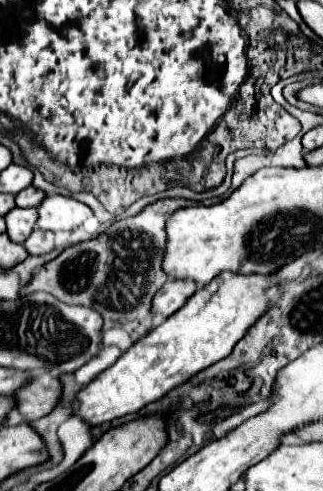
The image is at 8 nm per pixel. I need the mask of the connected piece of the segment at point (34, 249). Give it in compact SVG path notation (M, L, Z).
M35 228L33 234L23 242L23 246L27 248L27 252L29 252L31 256L47 254L47 252L51 252L51 250L55 248L55 234Z

